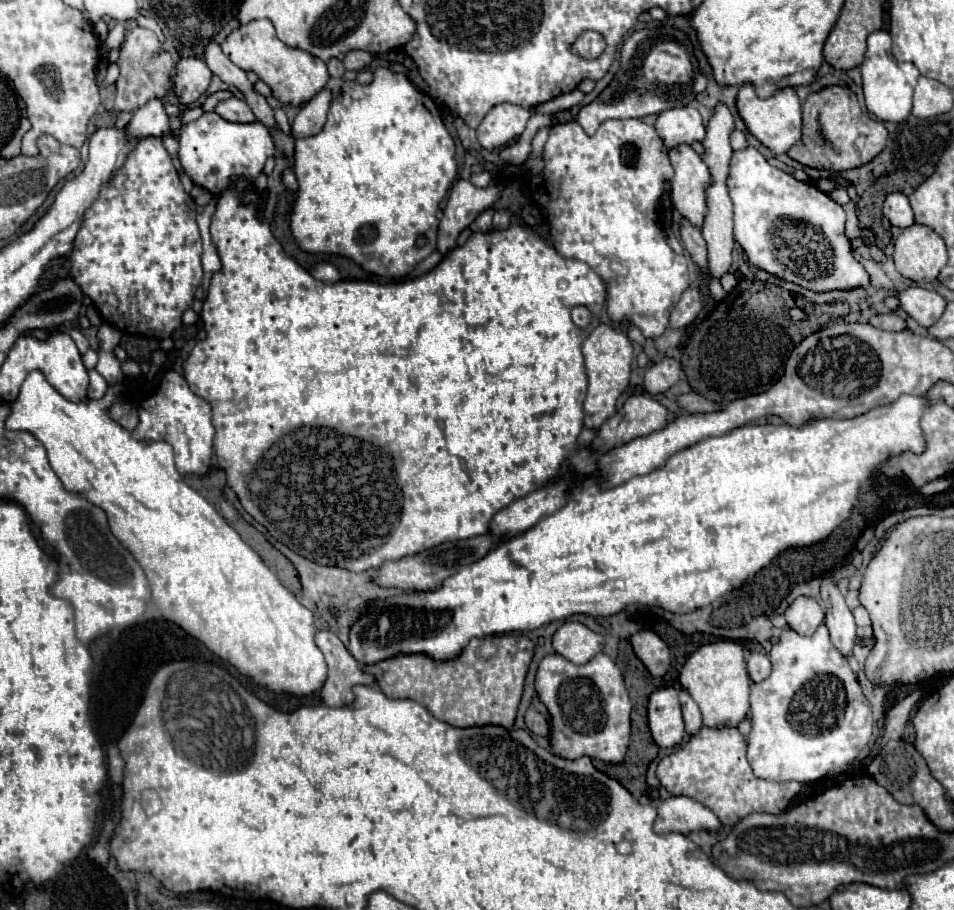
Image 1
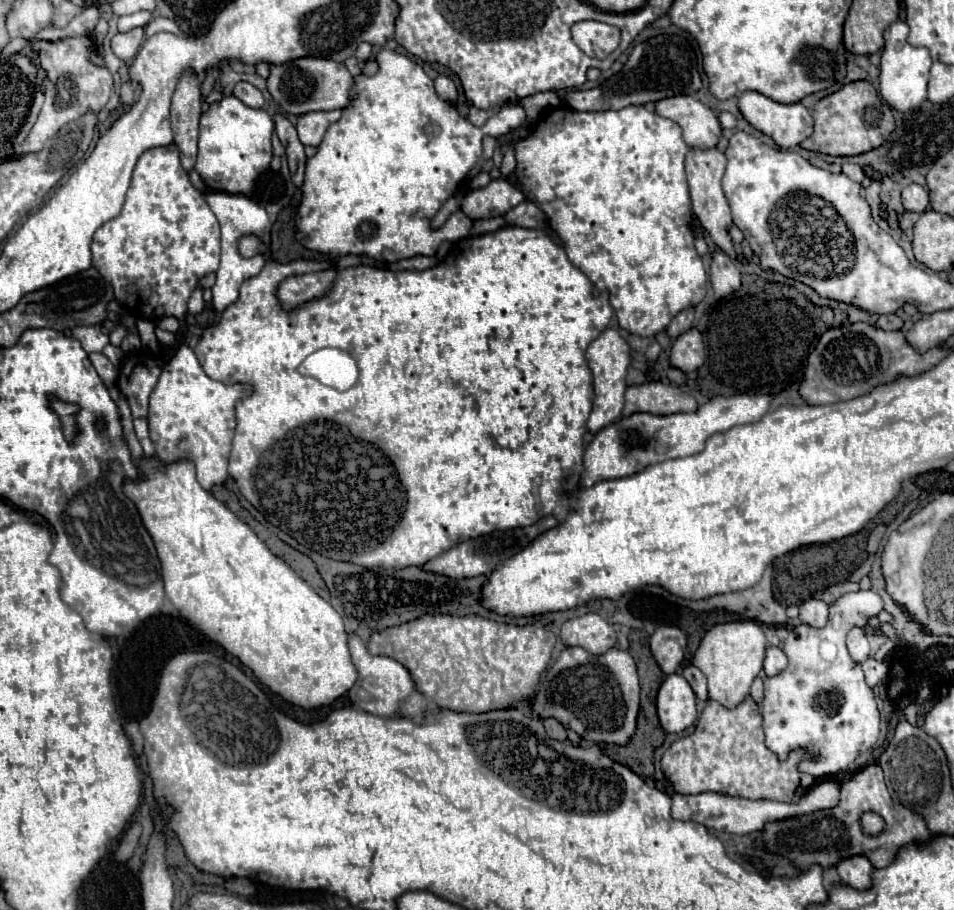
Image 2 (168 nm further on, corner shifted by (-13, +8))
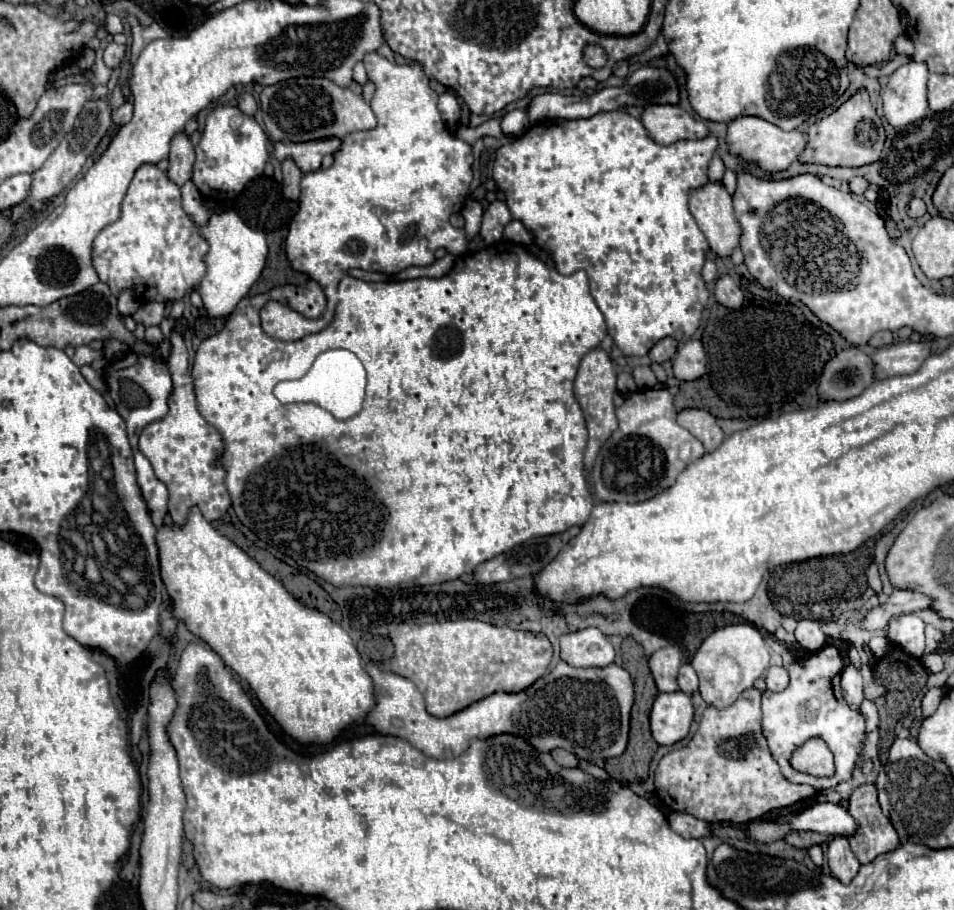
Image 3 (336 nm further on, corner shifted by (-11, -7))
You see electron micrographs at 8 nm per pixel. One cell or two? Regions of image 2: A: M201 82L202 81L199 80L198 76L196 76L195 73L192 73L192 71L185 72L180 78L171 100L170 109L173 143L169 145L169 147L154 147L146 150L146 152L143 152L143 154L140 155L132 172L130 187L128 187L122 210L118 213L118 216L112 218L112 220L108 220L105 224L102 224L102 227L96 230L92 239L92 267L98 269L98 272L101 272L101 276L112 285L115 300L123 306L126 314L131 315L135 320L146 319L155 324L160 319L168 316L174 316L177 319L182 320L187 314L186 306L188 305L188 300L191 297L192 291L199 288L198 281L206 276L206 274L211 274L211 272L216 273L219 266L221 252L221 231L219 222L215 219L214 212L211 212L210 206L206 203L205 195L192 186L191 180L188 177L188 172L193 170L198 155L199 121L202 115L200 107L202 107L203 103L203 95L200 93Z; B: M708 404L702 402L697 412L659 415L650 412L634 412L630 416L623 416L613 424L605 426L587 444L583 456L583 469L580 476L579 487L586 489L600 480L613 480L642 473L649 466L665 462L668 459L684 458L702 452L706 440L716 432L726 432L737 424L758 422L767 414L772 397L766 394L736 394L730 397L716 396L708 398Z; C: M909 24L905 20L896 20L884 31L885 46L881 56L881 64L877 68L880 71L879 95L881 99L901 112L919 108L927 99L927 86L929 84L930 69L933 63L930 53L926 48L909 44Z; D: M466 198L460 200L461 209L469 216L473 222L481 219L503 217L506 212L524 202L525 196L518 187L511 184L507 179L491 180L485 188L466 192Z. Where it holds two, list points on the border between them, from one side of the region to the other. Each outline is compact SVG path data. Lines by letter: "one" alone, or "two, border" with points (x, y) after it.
A: two, border (173, 143), (177, 149), (181, 164), (188, 171)
B: one
C: one
D: one

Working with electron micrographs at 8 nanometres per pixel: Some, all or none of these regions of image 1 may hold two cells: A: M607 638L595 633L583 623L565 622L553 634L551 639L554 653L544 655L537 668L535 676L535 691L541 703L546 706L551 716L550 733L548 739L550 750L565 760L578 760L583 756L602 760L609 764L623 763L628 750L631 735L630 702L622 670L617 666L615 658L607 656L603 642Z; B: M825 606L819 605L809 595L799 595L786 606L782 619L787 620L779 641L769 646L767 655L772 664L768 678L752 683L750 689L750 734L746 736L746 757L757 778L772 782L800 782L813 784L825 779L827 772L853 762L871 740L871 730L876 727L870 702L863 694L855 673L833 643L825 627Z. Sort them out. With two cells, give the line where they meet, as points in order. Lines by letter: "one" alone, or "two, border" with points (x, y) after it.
A: two, border (604, 651), (600, 651), (589, 661), (581, 664), (575, 664), (559, 653), (554, 653)
B: two, border (823, 623), (808, 635), (802, 635), (791, 627), (786, 627)

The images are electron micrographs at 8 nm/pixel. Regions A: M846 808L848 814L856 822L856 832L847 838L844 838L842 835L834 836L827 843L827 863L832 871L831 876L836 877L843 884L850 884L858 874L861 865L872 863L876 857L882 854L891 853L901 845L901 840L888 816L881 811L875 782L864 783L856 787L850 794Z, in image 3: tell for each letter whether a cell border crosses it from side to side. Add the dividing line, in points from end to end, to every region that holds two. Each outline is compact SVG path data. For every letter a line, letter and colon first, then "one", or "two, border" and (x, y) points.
A: two, border (847, 837), (852, 854), (861, 864)

